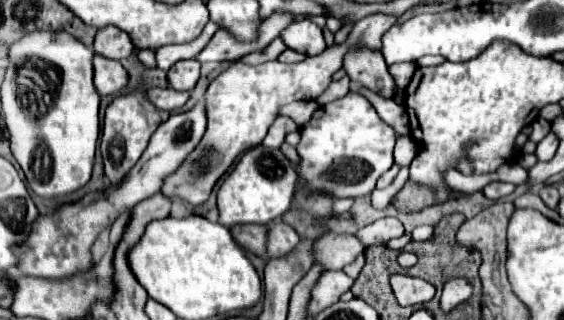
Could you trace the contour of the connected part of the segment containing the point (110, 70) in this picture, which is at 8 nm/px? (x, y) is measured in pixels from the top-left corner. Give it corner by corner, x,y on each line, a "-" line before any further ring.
94,57
94,87
100,97
114,95
128,85
128,71
120,61
110,61
106,57

